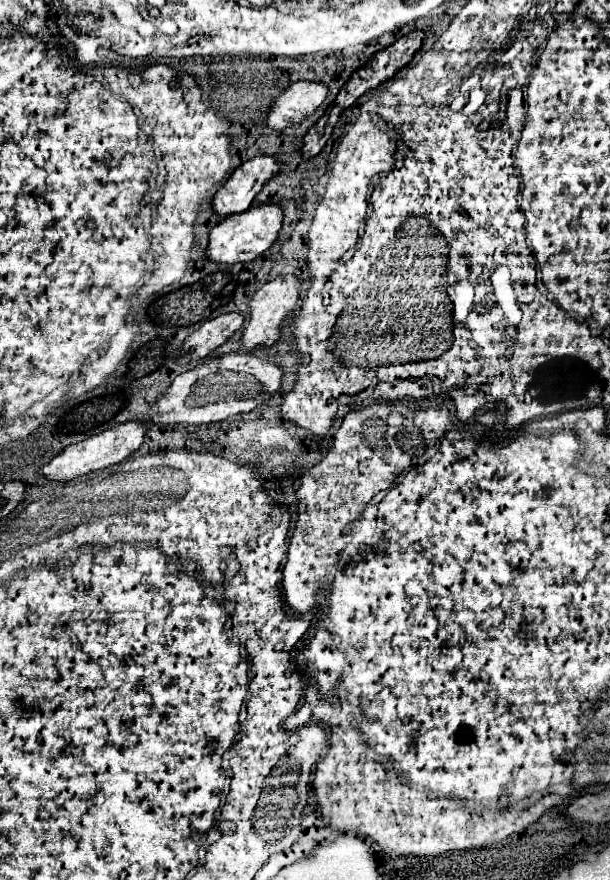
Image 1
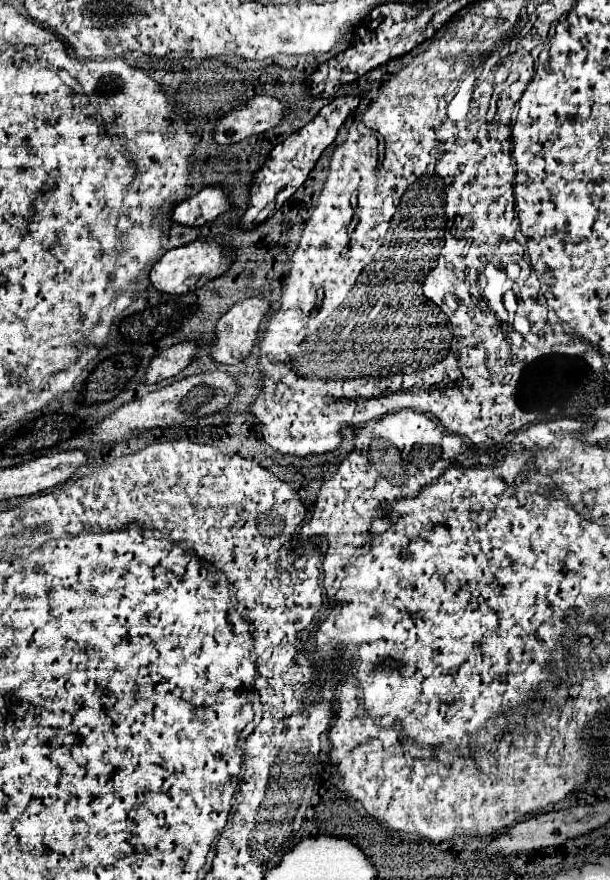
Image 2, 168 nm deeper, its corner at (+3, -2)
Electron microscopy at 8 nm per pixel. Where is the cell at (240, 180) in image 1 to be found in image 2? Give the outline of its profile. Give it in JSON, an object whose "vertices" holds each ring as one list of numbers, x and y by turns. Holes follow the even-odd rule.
{"vertices":[[209,186,199,194,173,206,171,220,179,226,203,226,209,220,215,220,219,214,231,210,231,204,221,188]]}

